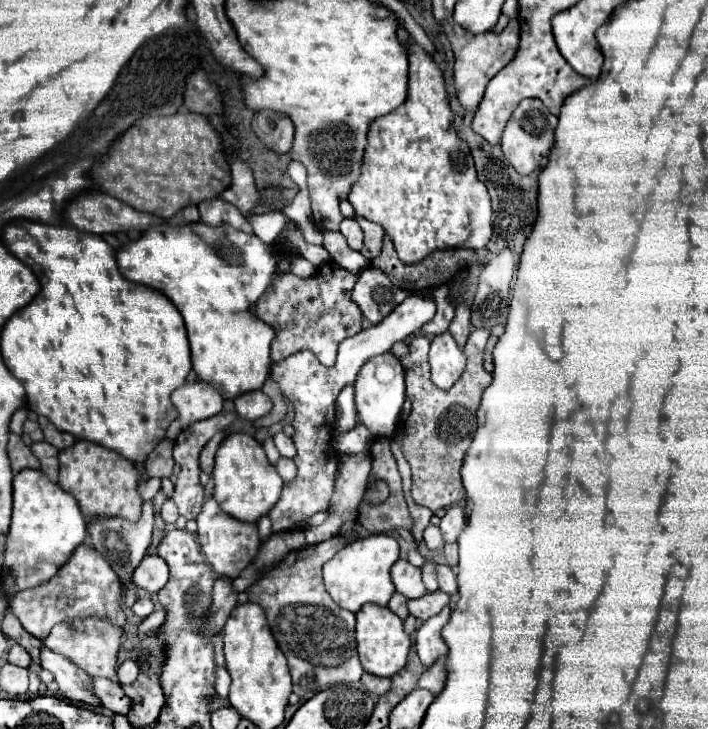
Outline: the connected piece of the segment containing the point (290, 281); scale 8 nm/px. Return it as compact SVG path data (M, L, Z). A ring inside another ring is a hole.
M332 260L324 262L308 280L298 278L292 272L276 272L264 296L256 304L258 318L278 328L278 334L272 342L272 360L280 362L290 354L308 348L324 366L332 366L338 354L338 344L362 330L362 312L352 300L356 278L358 276L354 276L352 272L344 272Z

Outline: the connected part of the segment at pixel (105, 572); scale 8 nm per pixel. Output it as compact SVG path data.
M80 544L74 550L74 556L58 570L54 580L50 580L40 588L22 590L14 594L10 598L10 610L22 622L22 626L34 638L40 638L40 640L44 640L50 634L54 624L60 624L62 620L72 620L72 618L98 616L98 618L108 618L110 624L118 628L126 624L120 580L110 568L110 564L100 556L100 552L86 544Z

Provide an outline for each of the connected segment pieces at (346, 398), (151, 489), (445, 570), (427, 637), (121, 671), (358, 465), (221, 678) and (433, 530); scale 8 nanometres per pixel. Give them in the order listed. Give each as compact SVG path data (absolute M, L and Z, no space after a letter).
M346 386L336 400L336 432L348 432L358 424L356 406L354 406L354 388Z
M150 478L148 482L140 482L140 486L138 486L138 492L140 492L142 500L152 500L158 490L160 490L160 480L158 478Z
M436 564L436 576L438 576L438 584L440 584L440 590L446 592L446 594L456 594L458 592L458 584L456 584L456 574L452 572L450 566L442 566L442 564Z
M446 606L438 616L426 620L416 632L416 652L426 668L448 652L448 646L440 636L440 630L448 622L448 616L450 616L450 606Z
M124 660L118 666L118 680L122 684L132 684L136 678L138 678L138 666L136 666L136 662L134 660Z
M338 454L338 480L334 484L334 494L330 498L330 508L328 508L328 518L314 528L306 528L306 542L308 544L318 544L322 540L328 540L340 532L340 526L344 522L352 522L358 518L358 504L364 498L364 492L368 488L368 476L370 476L370 454Z
M216 664L216 686L214 686L214 690L220 698L228 698L228 688L230 688L230 674L226 672L224 666Z
M429 525L423 532L423 539L430 550L443 547L444 541L438 526Z

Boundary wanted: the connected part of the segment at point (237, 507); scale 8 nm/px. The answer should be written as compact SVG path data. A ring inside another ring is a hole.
M242 432L228 436L226 442L220 444L216 452L216 466L212 478L214 478L214 498L222 508L222 512L250 524L256 524L262 516L266 516L270 508L274 508L282 492L282 478L268 462L262 444L250 434Z

